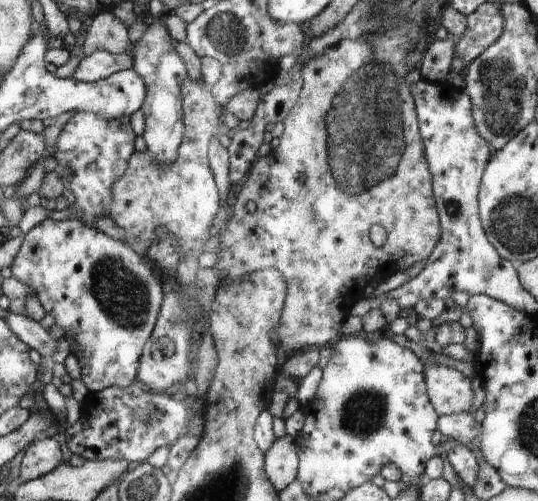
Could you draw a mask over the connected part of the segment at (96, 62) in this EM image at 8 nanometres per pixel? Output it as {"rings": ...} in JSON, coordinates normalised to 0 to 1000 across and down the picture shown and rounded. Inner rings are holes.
{"rings":[[[234,98],[230,106],[206,108],[199,102],[175,102],[171,110],[147,122],[136,158],[147,164],[180,164],[210,146],[245,138],[249,102]]]}

